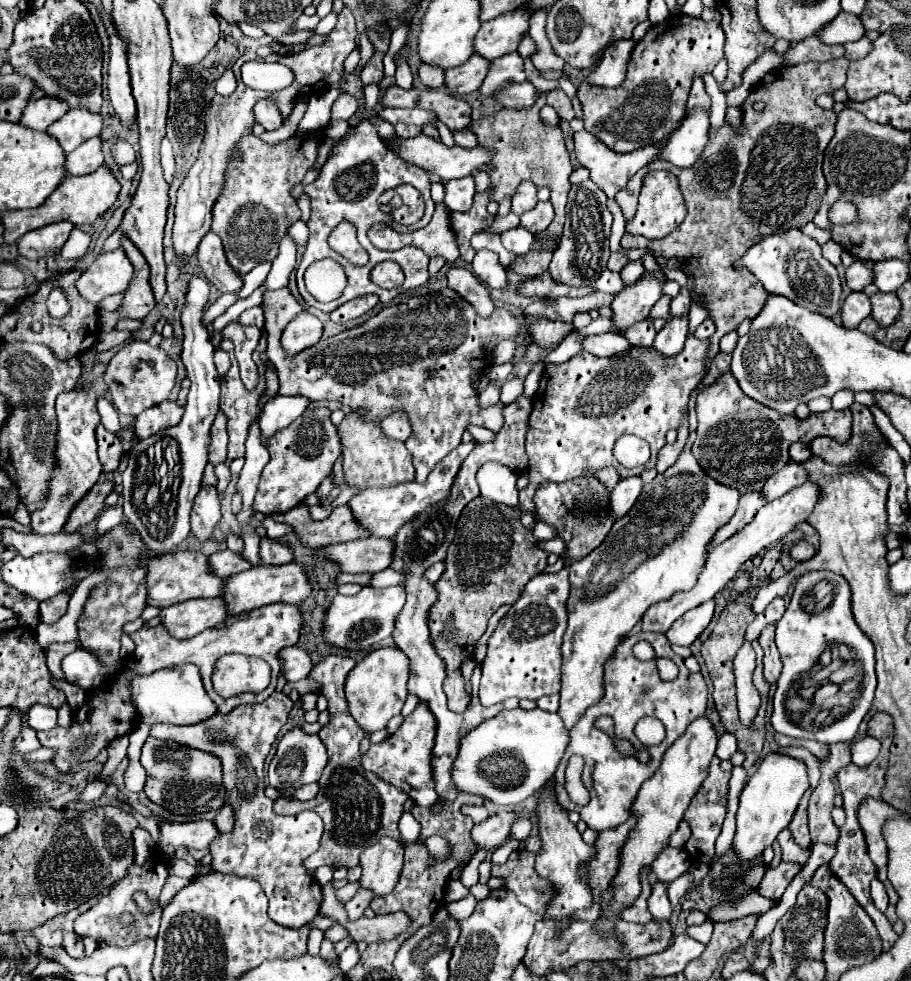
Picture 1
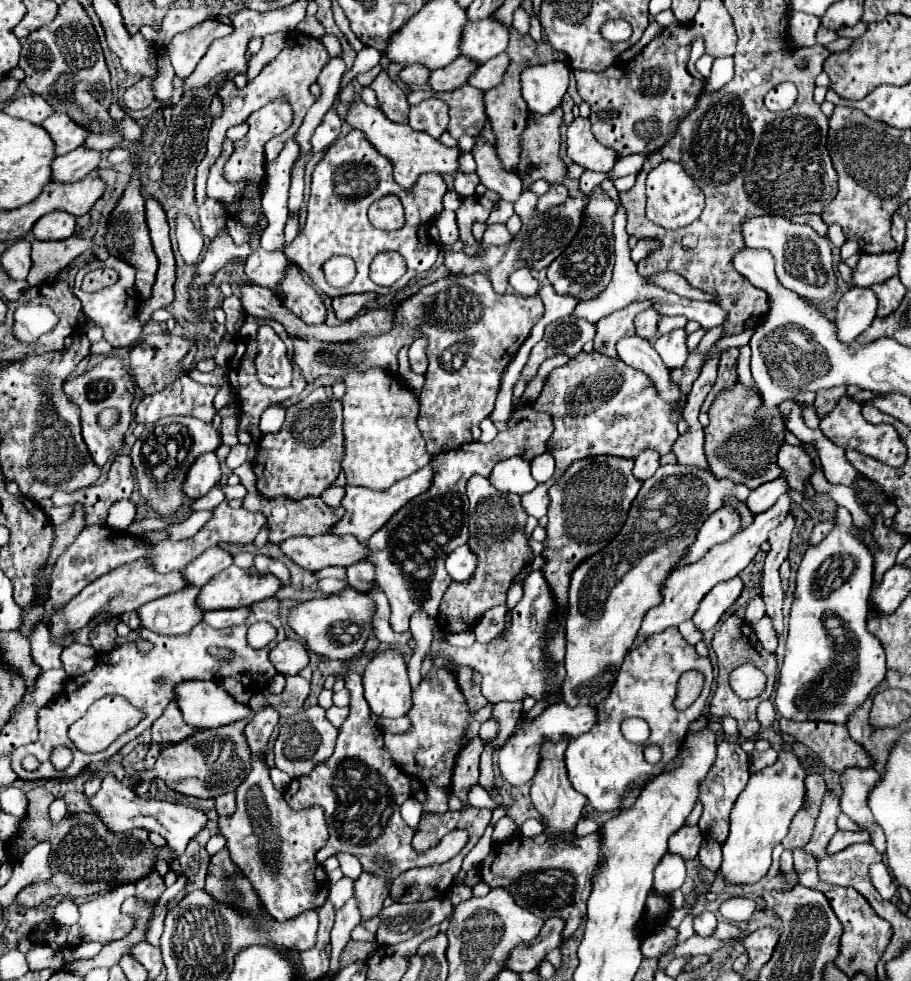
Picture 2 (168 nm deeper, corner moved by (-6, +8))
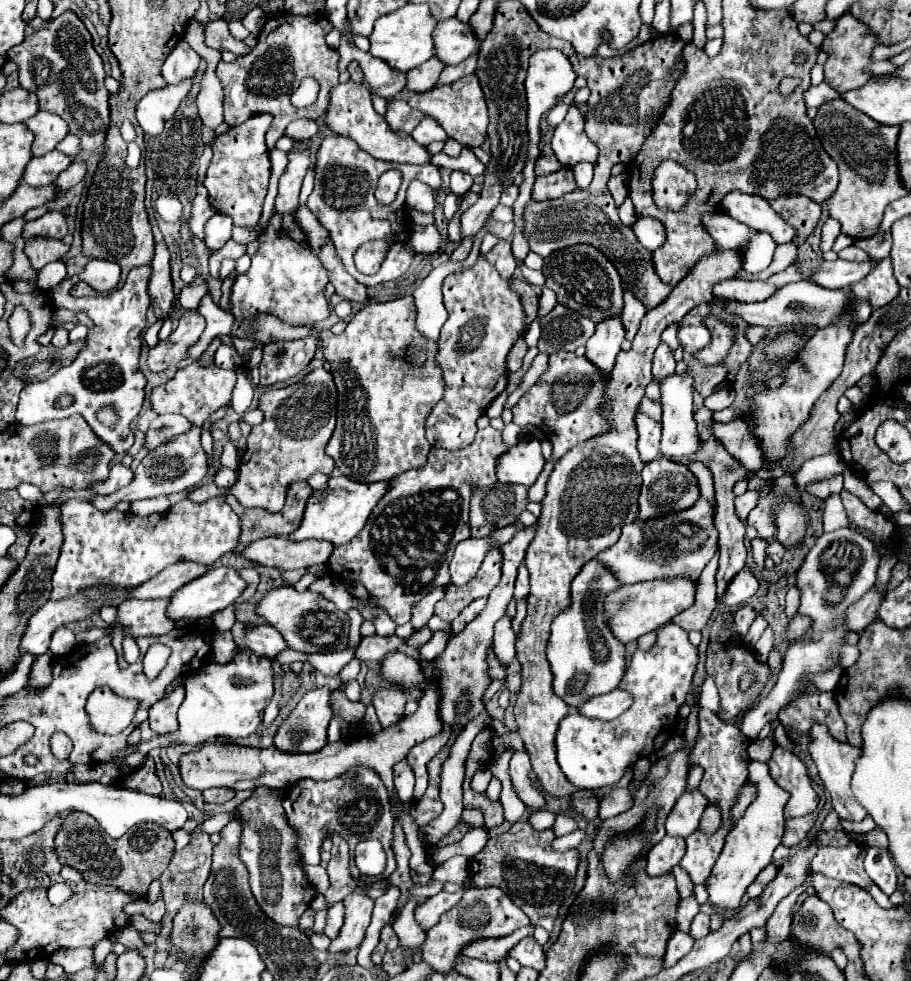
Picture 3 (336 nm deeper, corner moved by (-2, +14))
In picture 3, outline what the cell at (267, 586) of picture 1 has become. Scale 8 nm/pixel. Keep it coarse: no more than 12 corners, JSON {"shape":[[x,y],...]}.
{"shape":[[232,567],[206,571],[170,603],[170,617],[204,619],[248,583]]}

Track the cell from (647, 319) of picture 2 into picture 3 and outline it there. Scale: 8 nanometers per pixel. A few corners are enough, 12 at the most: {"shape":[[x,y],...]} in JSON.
{"shape":[[624,293],[622,323],[632,341],[646,305],[632,293]]}

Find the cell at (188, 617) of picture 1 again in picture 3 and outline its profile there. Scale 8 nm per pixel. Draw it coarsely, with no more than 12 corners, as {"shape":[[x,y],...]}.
{"shape":[[128,599],[118,623],[140,635],[166,635],[170,599]]}

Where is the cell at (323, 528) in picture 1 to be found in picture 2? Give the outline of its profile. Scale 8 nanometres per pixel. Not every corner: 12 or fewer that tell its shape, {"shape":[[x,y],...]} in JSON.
{"shape":[[248,491],[242,507],[266,515],[270,543],[322,535],[342,517],[320,497],[266,499]]}

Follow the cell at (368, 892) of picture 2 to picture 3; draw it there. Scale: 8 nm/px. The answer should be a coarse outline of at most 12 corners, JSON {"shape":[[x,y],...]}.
{"shape":[[354,891],[344,899],[346,921],[328,949],[350,951],[362,943],[374,899]]}

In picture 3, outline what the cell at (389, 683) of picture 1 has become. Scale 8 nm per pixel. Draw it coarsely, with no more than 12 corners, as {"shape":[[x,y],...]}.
{"shape":[[378,687],[372,697],[382,727],[402,719],[406,691]]}

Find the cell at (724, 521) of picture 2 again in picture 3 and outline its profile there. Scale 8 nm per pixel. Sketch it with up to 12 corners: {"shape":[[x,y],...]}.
{"shape":[[708,499],[624,525],[598,559],[630,585],[698,579],[716,551]]}

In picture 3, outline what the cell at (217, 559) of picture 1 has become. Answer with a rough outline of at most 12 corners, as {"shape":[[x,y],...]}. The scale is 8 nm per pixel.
{"shape":[[194,561],[170,565],[130,597],[170,597],[208,571]]}

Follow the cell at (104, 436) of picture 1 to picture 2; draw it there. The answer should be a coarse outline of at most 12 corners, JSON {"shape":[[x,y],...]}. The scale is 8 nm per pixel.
{"shape":[[118,455],[102,485],[54,493],[54,505],[80,503],[86,523],[106,525],[114,501],[134,491],[132,461]]}

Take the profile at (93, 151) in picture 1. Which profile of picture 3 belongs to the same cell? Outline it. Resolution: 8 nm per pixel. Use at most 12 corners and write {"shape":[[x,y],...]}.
{"shape":[[54,149],[34,157],[24,181],[52,185],[72,165],[72,157]]}

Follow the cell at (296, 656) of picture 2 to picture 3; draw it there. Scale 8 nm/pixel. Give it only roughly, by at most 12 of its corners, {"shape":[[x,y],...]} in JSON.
{"shape":[[270,625],[246,631],[246,647],[274,659],[288,649],[284,637]]}

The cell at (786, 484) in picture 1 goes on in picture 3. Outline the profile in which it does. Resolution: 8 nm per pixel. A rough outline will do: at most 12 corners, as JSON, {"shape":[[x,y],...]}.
{"shape":[[746,491],[736,497],[736,513],[746,519],[756,507],[758,493]]}

